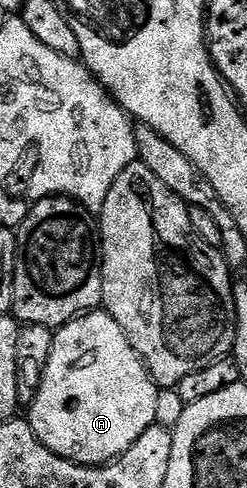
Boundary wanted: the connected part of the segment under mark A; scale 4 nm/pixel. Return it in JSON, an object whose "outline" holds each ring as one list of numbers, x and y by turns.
{"outline":[[91,312,57,327,48,360,41,367,42,383,34,394,28,421,32,432,56,456,78,466,105,466,122,457,149,426,160,418,160,390,146,368,142,357,134,351,128,336,105,312]]}

